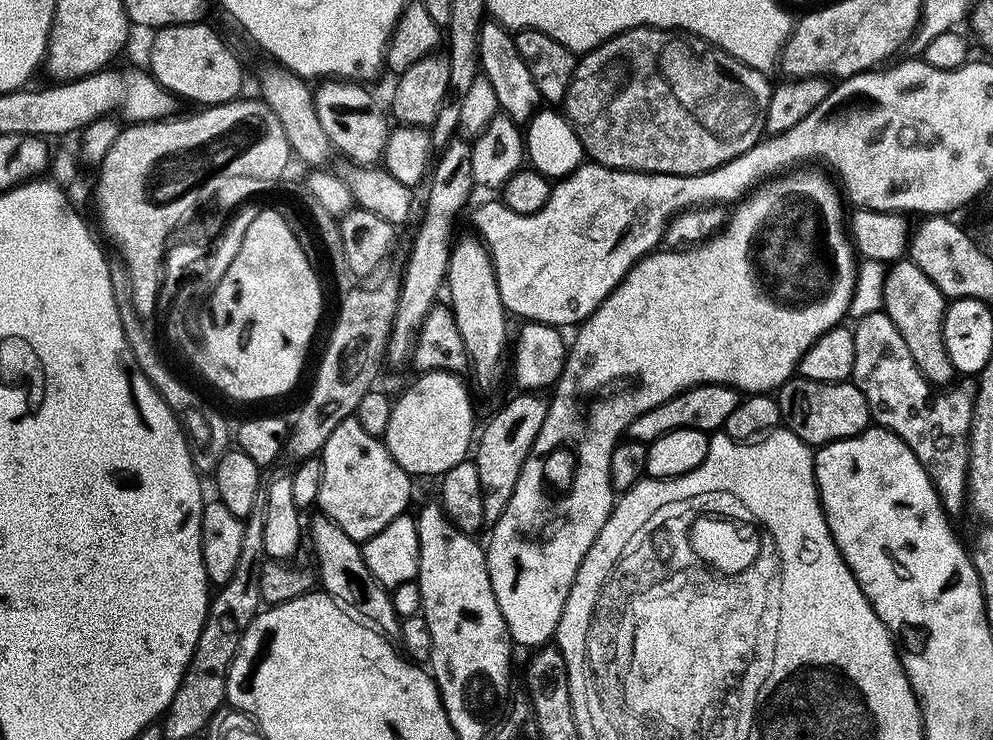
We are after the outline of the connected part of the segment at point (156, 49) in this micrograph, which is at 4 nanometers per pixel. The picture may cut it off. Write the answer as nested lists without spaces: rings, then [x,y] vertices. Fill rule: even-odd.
[[[183,24],[173,28],[161,28],[152,40],[152,65],[154,79],[167,92],[181,101],[189,100],[192,106],[231,104],[241,99],[244,88],[244,68],[236,52],[208,25]]]

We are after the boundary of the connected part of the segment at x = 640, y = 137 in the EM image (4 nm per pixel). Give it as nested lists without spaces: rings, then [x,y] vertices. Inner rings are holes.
[[[636,28],[632,32],[624,32],[612,40],[606,41],[600,48],[587,53],[577,63],[576,73],[568,91],[566,115],[572,123],[572,129],[582,142],[587,159],[593,164],[601,164],[604,168],[617,168],[620,172],[647,172],[649,176],[666,174],[667,176],[701,176],[707,172],[718,170],[739,156],[745,156],[752,148],[765,139],[768,127],[767,111],[770,110],[773,85],[768,85],[769,77],[763,72],[746,66],[738,58],[734,58],[721,48],[715,48],[700,36],[689,36],[675,30],[662,28]]]

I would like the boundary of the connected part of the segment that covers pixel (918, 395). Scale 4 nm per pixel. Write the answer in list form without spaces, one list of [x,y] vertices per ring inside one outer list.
[[[880,311],[871,313],[868,317],[861,319],[855,325],[856,333],[856,357],[854,358],[854,374],[851,383],[855,384],[858,390],[866,398],[870,406],[870,414],[873,421],[879,427],[892,432],[918,458],[918,462],[928,471],[934,486],[938,490],[940,500],[948,511],[949,517],[956,518],[956,515],[965,511],[968,503],[968,463],[970,462],[970,422],[972,421],[972,407],[974,406],[975,391],[968,390],[964,400],[957,404],[943,404],[940,400],[932,397],[934,385],[918,370],[914,362],[914,354],[910,354],[902,334],[898,334],[898,326],[888,317],[887,312]]]

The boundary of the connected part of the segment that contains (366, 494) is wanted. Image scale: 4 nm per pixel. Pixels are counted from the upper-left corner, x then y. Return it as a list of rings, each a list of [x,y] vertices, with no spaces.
[[[355,418],[342,422],[334,434],[330,434],[330,442],[326,442],[322,453],[324,469],[322,470],[322,482],[318,508],[330,522],[338,526],[339,530],[348,534],[356,543],[363,546],[369,540],[374,539],[386,526],[394,523],[399,516],[405,515],[412,504],[413,477],[408,475],[398,462],[390,454],[388,445],[379,436],[366,434],[362,426]]]

